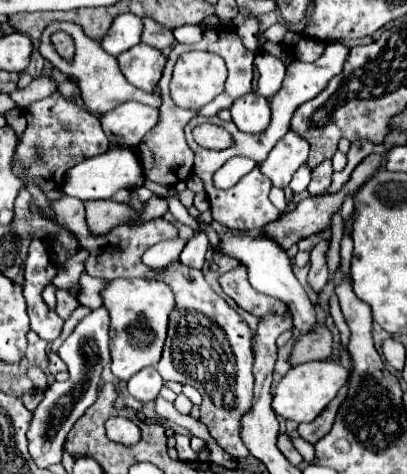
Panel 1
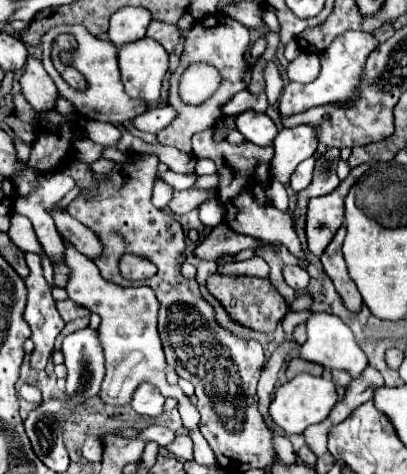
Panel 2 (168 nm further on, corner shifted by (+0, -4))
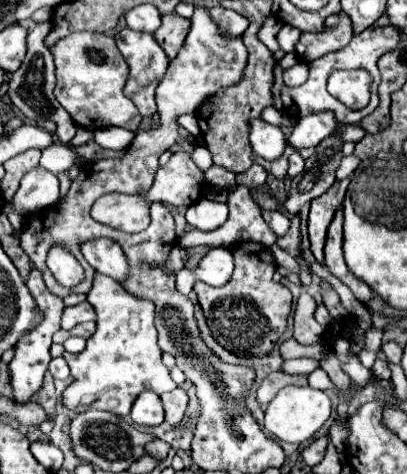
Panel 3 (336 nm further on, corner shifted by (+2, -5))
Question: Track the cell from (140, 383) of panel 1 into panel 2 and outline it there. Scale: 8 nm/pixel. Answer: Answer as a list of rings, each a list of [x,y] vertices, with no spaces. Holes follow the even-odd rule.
[[[142,384],[136,392],[134,392],[134,398],[132,398],[132,404],[130,404],[138,414],[142,416],[150,416],[150,418],[156,418],[162,414],[162,406],[164,406],[164,396],[158,392],[156,386],[150,386],[150,384]]]

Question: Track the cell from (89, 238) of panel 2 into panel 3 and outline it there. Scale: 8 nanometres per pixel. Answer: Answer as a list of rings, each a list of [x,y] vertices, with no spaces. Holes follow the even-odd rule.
[[[92,239],[88,243],[82,243],[82,255],[84,259],[100,273],[122,281],[128,273],[128,263],[126,257],[120,249],[118,243],[112,239]]]

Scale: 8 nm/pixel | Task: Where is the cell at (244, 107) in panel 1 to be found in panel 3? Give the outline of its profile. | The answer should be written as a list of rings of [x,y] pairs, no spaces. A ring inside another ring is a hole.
[[[254,119],[250,123],[250,143],[254,153],[268,161],[278,159],[286,149],[286,137],[280,131],[280,127],[270,125],[262,119]]]

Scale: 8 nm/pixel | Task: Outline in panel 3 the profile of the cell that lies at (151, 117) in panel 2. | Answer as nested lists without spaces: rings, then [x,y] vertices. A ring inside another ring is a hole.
[[[194,113],[192,115],[180,115],[180,127],[184,127],[190,135],[200,135],[200,127],[198,127],[198,123],[196,123],[196,117],[194,117]]]

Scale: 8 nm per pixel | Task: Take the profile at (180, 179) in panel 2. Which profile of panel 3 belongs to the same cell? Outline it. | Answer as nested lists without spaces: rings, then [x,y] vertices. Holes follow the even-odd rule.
[[[212,165],[212,169],[208,169],[204,173],[204,179],[210,185],[222,185],[222,187],[226,185],[226,189],[230,189],[230,187],[236,185],[236,175],[232,171],[226,171],[226,169],[218,167],[218,165]]]

